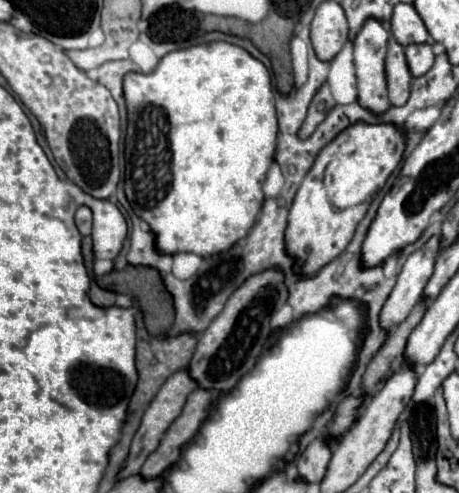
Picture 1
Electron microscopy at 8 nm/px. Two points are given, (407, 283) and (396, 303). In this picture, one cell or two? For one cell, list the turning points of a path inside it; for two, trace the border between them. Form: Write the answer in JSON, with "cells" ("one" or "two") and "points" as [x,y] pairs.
{"cells":"one","points":[[401,293]]}

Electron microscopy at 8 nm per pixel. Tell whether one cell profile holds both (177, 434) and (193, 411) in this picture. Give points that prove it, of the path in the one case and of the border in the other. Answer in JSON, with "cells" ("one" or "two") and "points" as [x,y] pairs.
{"cells":"one","points":[[184,421]]}

